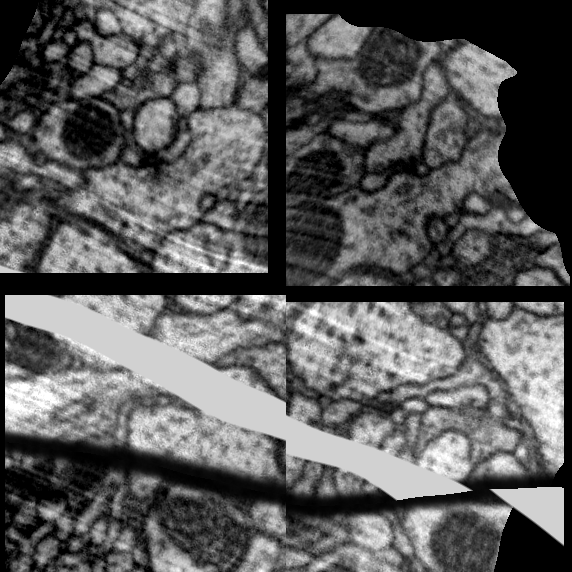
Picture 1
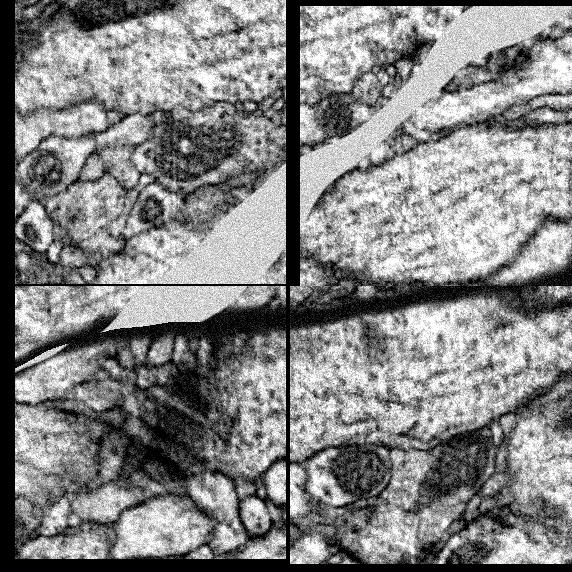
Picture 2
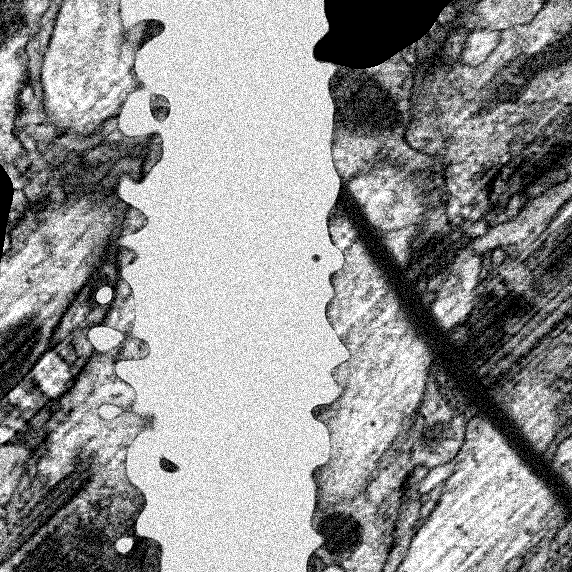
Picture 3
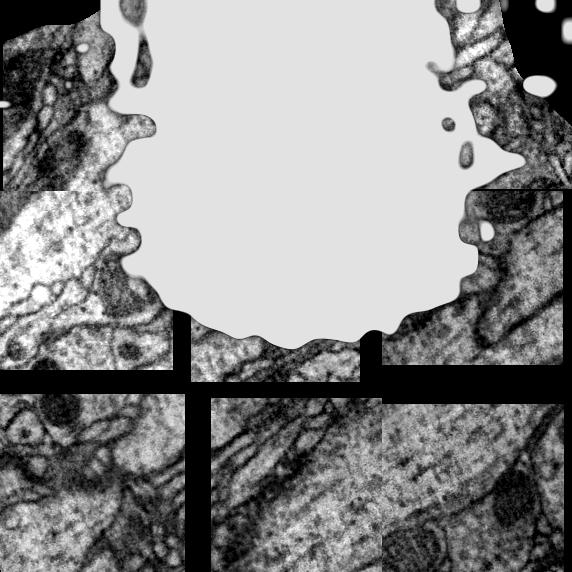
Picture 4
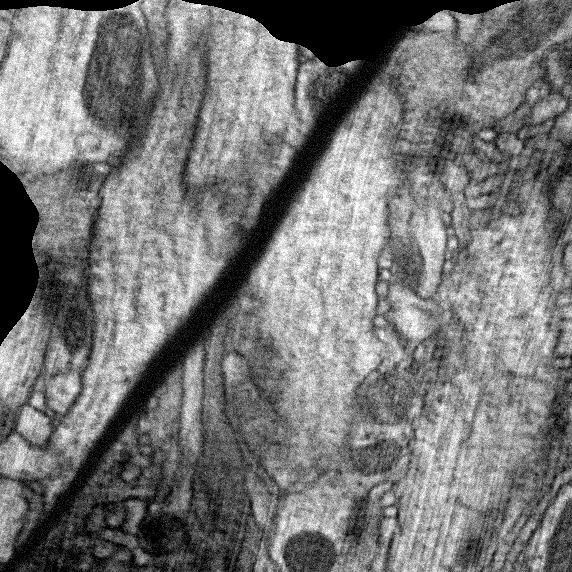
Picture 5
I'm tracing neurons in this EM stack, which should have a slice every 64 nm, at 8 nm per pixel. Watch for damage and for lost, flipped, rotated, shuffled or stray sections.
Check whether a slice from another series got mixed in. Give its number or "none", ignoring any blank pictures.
1

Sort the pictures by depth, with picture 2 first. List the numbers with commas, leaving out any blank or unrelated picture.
2, 4, 5, 3

